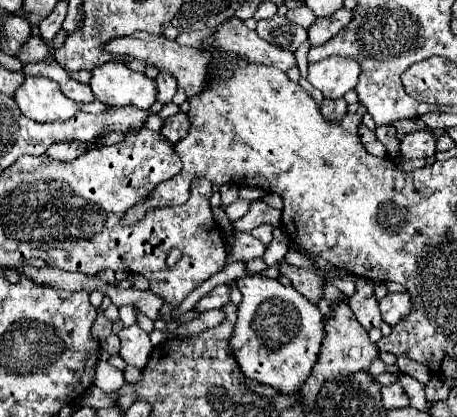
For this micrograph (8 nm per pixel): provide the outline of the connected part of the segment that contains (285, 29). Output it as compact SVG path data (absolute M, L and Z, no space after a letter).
M273 16L267 20L259 20L257 34L263 40L283 50L289 50L289 52L295 52L307 40L307 30L289 22L285 16Z

